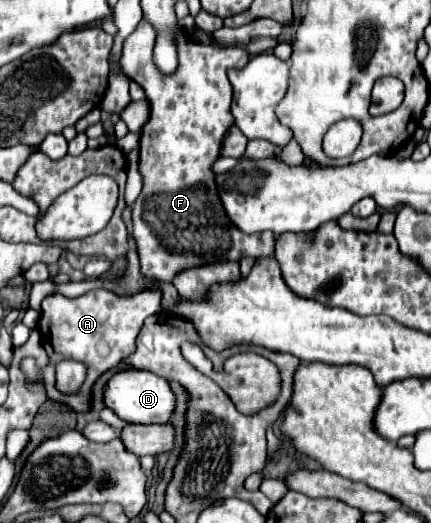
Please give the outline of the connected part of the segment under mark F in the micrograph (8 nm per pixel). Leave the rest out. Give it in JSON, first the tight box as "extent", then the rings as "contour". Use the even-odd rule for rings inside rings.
{"extent":[122,20,274,282],"contour":[[[142,20],[138,28],[124,40],[122,44],[122,70],[124,74],[142,86],[146,100],[150,104],[150,120],[144,124],[140,134],[140,160],[138,170],[142,176],[142,192],[132,208],[134,222],[134,242],[140,254],[142,274],[172,282],[178,270],[192,268],[192,264],[204,262],[220,262],[220,260],[240,260],[240,256],[272,256],[274,254],[274,234],[260,232],[256,236],[244,236],[244,232],[236,232],[232,224],[228,224],[228,216],[224,216],[224,208],[220,208],[220,198],[216,196],[214,172],[210,166],[220,156],[220,144],[228,126],[234,124],[230,114],[232,102],[232,84],[228,80],[230,68],[242,68],[248,64],[248,54],[242,48],[214,48],[200,46],[186,32],[180,32],[180,40],[176,46],[180,48],[180,68],[172,76],[164,76],[156,72],[152,64],[152,48],[154,48],[156,32],[154,28]]]}

